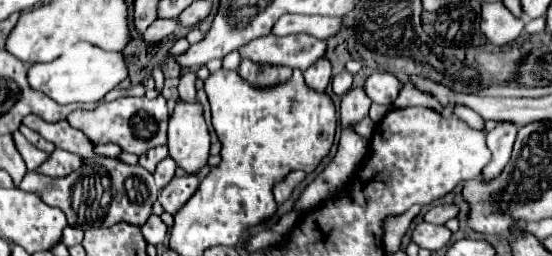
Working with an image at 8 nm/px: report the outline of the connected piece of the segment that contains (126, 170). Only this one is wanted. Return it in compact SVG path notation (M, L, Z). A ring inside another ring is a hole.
M27 115L23 119L23 125L39 131L47 141L55 143L59 149L65 151L75 151L79 155L83 155L87 159L87 163L83 165L83 169L77 169L75 173L61 177L61 179L51 179L45 177L37 171L29 171L19 189L27 191L27 193L37 193L43 203L57 207L65 213L67 221L71 227L79 227L79 229L91 229L91 227L111 227L115 223L131 223L141 227L149 215L151 215L151 207L157 201L157 187L153 181L153 175L135 165L125 165L119 159L109 159L109 157L101 157L93 153L93 145L87 143L87 137L83 137L83 133L79 133L77 129L71 129L71 125L67 121L57 121L57 123L47 123L45 119L37 117L37 115Z

